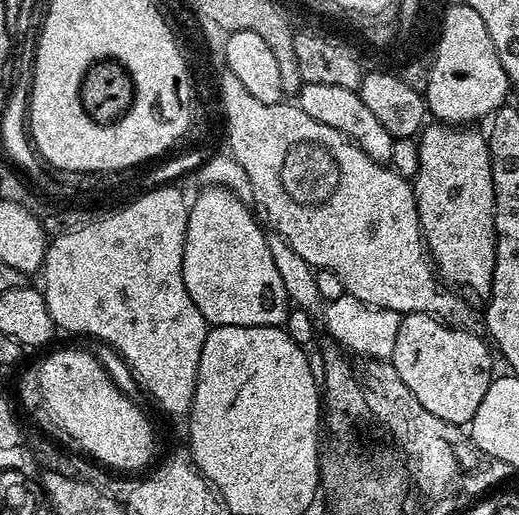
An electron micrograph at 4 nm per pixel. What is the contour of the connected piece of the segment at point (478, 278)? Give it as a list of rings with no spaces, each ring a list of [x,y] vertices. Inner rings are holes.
[[[440,122],[426,123],[419,133],[417,140],[417,175],[412,177],[411,183],[415,196],[417,197],[418,220],[421,227],[425,250],[432,261],[436,274],[445,284],[452,286],[458,293],[478,296],[481,302],[489,299],[491,294],[491,282],[495,270],[495,246],[497,245],[497,231],[495,230],[495,190],[493,189],[493,175],[491,174],[491,154],[489,153],[489,142],[484,131],[476,132],[473,126],[454,126]]]

